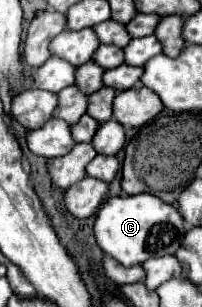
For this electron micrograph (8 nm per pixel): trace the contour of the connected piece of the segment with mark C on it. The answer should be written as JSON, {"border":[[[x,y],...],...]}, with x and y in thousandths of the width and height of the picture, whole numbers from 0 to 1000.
{"border":[[[604,632],[574,645],[535,645],[495,671],[465,723],[465,762],[485,801],[525,827],[574,840],[614,866],[663,866],[663,860],[713,860],[752,834],[861,827],[901,801],[901,769],[921,762],[921,723],[901,717],[901,697],[876,671],[782,651],[782,638]]]}

